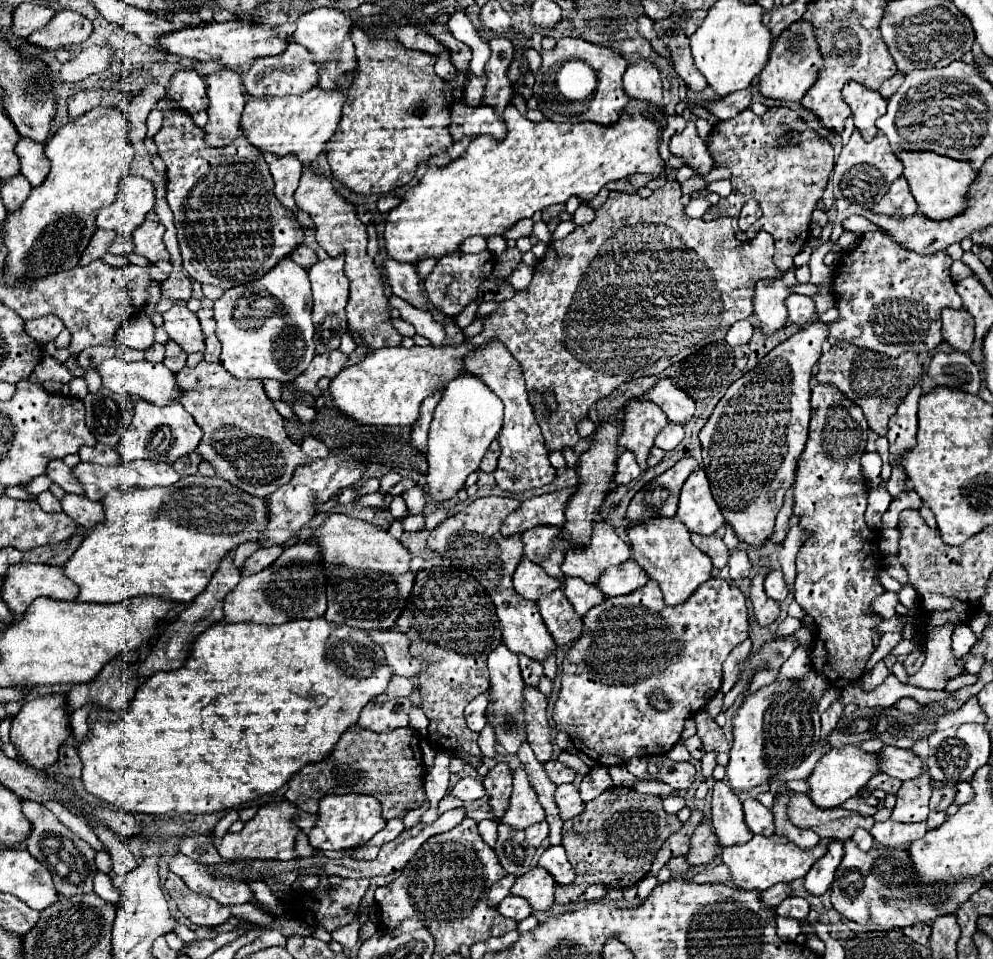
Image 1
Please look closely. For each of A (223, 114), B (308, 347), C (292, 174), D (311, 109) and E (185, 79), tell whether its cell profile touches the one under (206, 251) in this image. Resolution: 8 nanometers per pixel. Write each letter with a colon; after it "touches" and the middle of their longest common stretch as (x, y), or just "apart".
A: touches (218, 147)
B: touches (257, 278)
C: touches (273, 185)
D: touches (249, 140)
E: touches (185, 110)

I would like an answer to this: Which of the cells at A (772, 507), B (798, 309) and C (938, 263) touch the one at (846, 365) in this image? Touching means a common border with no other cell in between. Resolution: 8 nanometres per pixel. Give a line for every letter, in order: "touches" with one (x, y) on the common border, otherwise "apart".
A: touches (820, 355)
B: apart
C: touches (873, 350)

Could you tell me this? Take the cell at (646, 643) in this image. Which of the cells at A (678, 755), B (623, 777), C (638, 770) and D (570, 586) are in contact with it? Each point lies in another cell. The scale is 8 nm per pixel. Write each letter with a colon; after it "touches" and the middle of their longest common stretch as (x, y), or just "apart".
A: touches (671, 747)
B: touches (616, 764)
C: touches (636, 756)
D: touches (592, 607)

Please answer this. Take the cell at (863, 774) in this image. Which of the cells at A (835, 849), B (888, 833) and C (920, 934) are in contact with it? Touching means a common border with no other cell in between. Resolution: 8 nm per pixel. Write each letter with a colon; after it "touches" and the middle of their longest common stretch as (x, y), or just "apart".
A: apart
B: apart
C: apart

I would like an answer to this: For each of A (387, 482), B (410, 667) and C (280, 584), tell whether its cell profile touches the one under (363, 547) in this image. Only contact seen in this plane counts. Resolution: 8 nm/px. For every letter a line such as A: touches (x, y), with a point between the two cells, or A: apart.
A: apart
B: touches (380, 629)
C: touches (323, 573)

